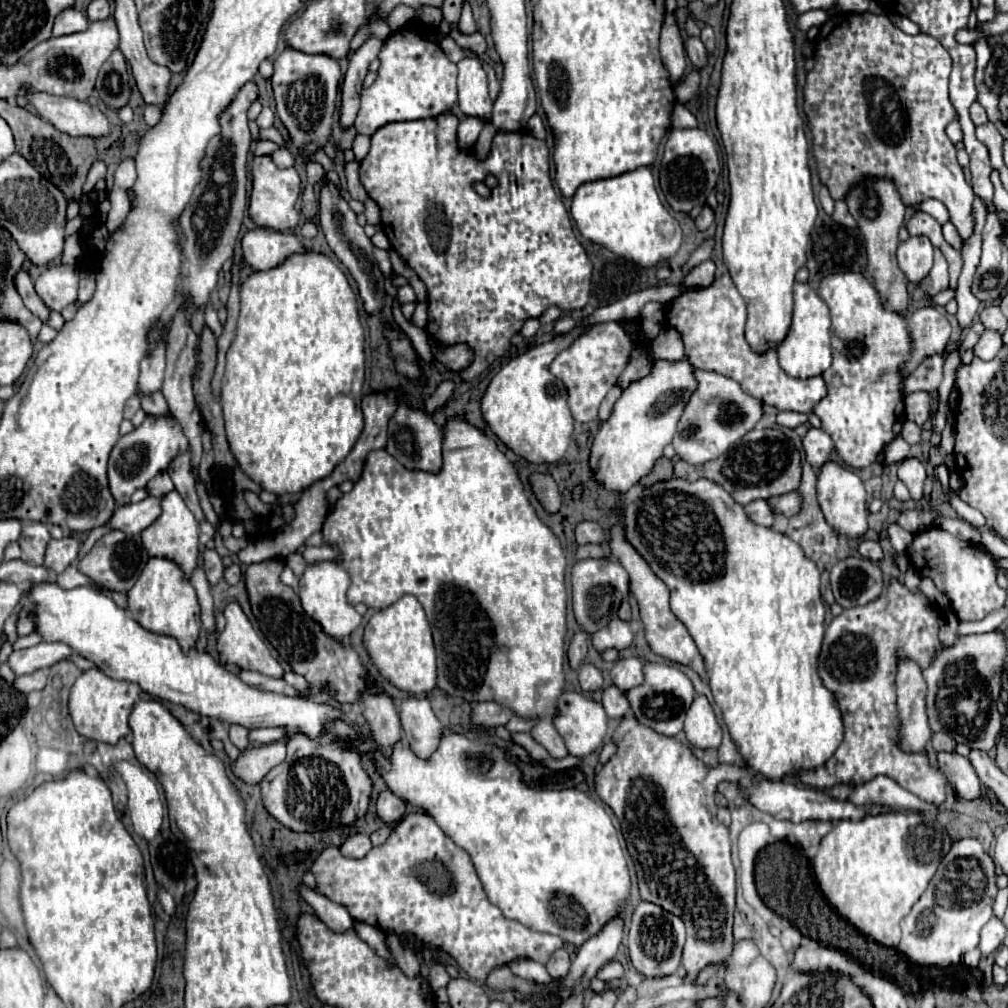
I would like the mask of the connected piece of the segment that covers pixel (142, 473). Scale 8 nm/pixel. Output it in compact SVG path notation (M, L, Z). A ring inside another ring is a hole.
M147 415L145 421L133 429L131 433L123 435L111 455L109 455L109 471L107 471L107 477L109 477L109 489L113 493L113 499L117 505L125 505L129 503L131 495L145 487L147 481L151 477L155 477L159 471L165 471L167 465L171 463L171 459L179 453L179 451L187 451L187 437L183 435L179 423L167 415L167 417L151 417Z

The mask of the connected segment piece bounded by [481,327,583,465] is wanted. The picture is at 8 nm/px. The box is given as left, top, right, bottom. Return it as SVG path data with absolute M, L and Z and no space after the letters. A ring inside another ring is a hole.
M575 327L567 335L559 335L549 343L530 347L523 355L517 355L491 379L483 395L481 411L489 427L513 453L529 463L555 463L569 447L573 417L567 405L567 389L555 375L551 375L549 365L557 353L571 345L581 333L583 327Z

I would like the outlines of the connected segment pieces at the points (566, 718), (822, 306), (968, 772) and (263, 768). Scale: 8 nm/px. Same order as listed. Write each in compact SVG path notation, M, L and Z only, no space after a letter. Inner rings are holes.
M569 691L561 693L557 699L557 717L553 725L563 737L569 755L585 757L603 745L607 715L601 703Z
M795 283L795 307L793 321L785 339L777 345L779 365L781 369L797 379L807 379L821 375L831 365L831 317L827 303L817 295L817 291L809 283Z
M939 753L937 763L947 777L947 783L953 787L957 799L973 801L983 795L983 785L969 759L961 757L959 753Z
M275 741L263 747L247 749L233 763L233 773L245 783L259 783L267 771L285 759L285 741Z

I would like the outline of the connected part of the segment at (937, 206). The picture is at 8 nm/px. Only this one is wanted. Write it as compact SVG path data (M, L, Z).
M931 199L931 203L927 203L927 205L915 205L913 211L929 213L929 215L935 217L941 225L943 225L945 221L949 221L949 211L947 211L947 207L945 207L941 201L935 201L935 199Z

